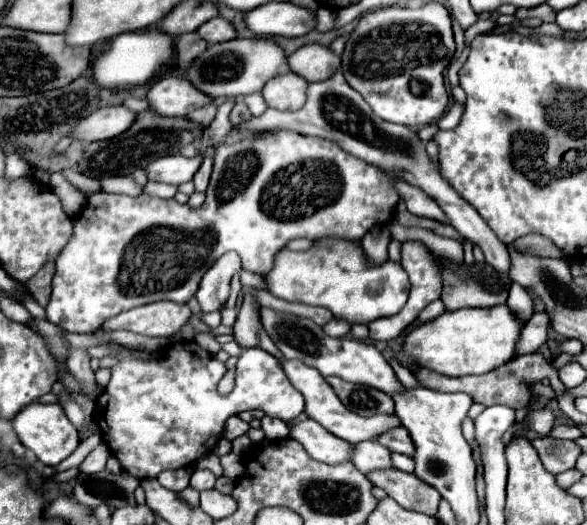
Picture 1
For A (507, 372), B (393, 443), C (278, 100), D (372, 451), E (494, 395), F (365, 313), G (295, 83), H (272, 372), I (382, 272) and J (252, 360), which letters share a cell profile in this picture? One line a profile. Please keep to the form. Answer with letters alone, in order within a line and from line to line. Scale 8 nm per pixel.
A E
B
C G
D
F I
H J

